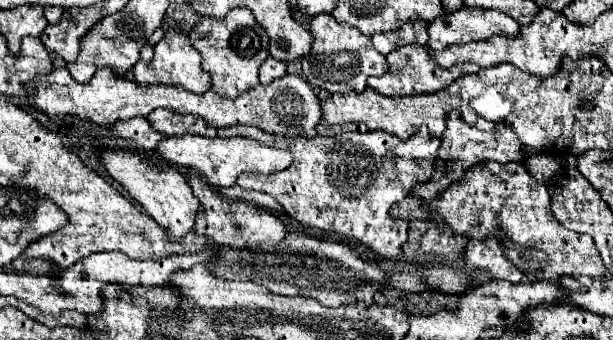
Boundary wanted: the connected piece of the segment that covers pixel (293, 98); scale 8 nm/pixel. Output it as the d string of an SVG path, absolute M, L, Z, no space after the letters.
M110 66L98 70L92 76L92 80L86 84L74 82L74 78L66 68L54 68L52 72L40 76L40 84L30 90L28 102L34 110L46 114L56 122L66 122L76 118L98 126L110 126L116 120L148 116L156 108L168 108L178 114L200 116L214 128L248 124L264 132L290 136L290 138L296 136L314 138L316 126L322 120L322 108L318 96L314 94L312 86L308 86L308 82L298 74L284 74L268 86L256 86L248 90L248 94L230 100L230 98L220 98L210 90L204 94L194 94L188 90L180 90L176 86L138 86L126 76L116 74L116 70L112 70Z

